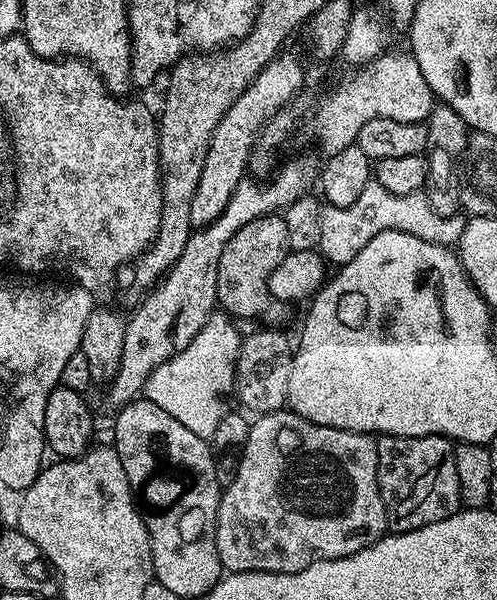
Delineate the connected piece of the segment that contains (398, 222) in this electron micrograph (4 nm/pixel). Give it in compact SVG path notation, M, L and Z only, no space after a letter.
M371 179L368 186L364 187L363 194L348 208L327 204L323 206L320 221L321 243L318 249L325 260L341 267L354 259L381 231L404 231L405 234L416 235L426 242L450 247L457 244L466 223L467 218L458 213L452 216L437 215L423 192L394 195L385 191L378 181Z

